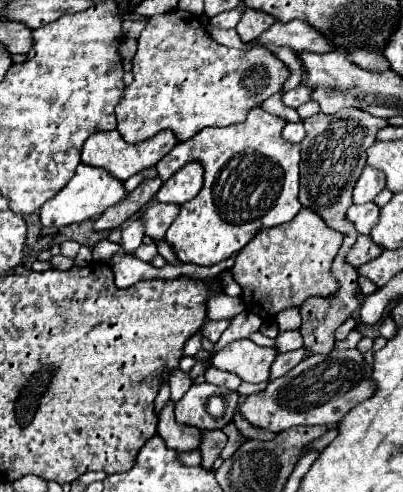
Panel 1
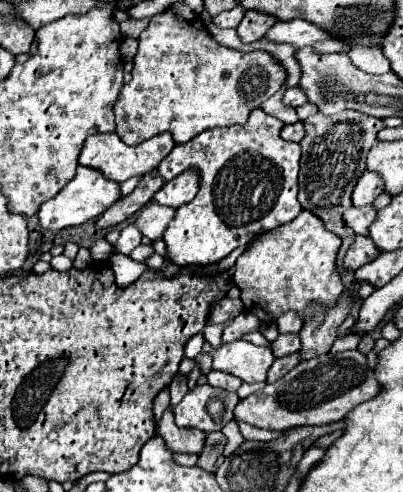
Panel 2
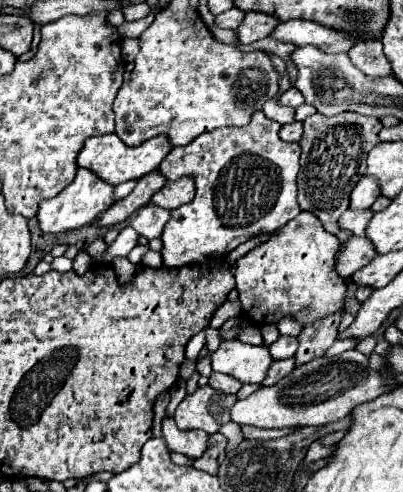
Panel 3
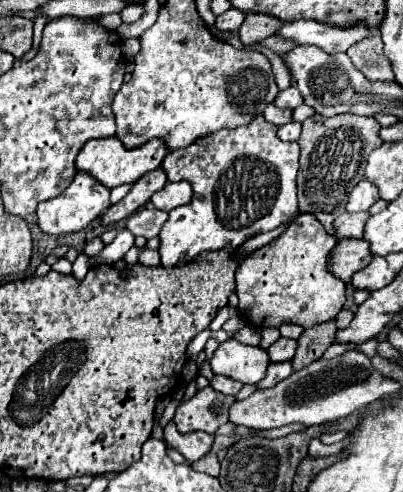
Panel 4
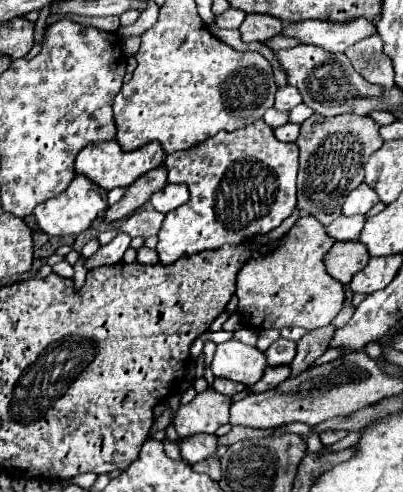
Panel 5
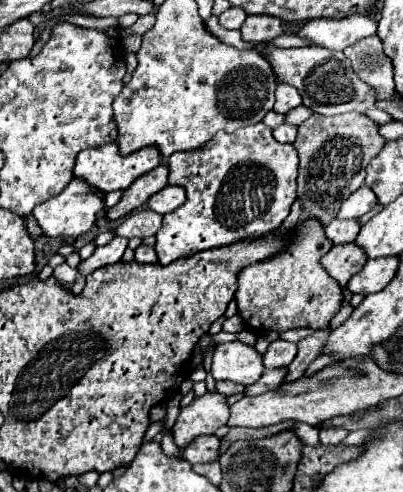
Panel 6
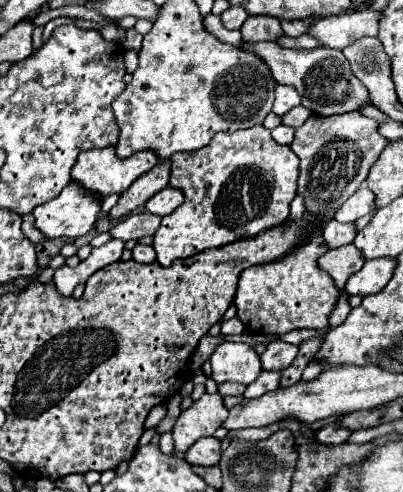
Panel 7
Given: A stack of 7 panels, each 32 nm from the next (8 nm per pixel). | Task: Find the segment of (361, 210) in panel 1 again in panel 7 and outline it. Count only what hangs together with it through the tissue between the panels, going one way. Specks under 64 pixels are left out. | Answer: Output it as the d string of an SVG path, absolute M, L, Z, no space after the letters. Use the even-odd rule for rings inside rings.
M330 220L322 232L324 232L324 240L330 248L352 244L358 234L354 222L336 222L336 220Z

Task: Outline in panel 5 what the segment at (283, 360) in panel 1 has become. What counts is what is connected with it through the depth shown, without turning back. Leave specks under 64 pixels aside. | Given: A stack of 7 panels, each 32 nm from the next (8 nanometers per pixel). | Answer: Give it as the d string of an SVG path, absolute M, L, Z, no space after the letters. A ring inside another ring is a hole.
M284 364L284 366L270 366L270 368L266 368L262 380L256 382L256 386L252 386L252 392L270 390L270 388L278 386L280 382L284 382L288 376L290 376L290 366L288 364Z

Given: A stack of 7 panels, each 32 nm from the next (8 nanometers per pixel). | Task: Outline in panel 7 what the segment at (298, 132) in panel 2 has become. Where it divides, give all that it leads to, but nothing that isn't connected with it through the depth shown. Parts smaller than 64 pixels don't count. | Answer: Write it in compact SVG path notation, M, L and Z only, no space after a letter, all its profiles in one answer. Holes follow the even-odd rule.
M280 124L278 128L274 128L272 130L272 138L276 140L276 142L280 142L280 144L292 144L292 140L294 140L294 128L292 126L284 126L284 124Z

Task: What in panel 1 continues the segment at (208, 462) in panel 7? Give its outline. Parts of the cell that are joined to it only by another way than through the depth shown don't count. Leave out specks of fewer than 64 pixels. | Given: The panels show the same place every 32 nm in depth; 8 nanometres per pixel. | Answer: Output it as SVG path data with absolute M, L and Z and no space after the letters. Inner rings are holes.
M168 400L158 414L158 434L162 436L168 448L176 448L180 452L194 450L200 444L200 430L196 426L186 426L176 422L172 400Z

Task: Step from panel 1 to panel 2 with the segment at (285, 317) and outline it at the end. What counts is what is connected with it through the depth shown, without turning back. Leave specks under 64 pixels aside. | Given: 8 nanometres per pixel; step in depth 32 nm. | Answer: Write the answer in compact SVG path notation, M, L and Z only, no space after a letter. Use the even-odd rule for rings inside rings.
M292 310L280 314L276 322L278 322L278 330L280 332L300 332L300 328L302 328L302 320Z

